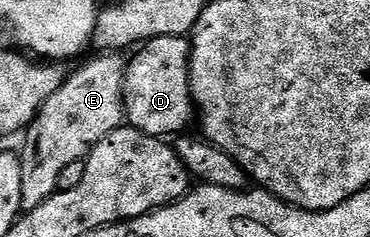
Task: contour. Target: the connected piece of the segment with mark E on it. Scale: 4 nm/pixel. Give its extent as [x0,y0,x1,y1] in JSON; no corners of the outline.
[19,52,127,209]

